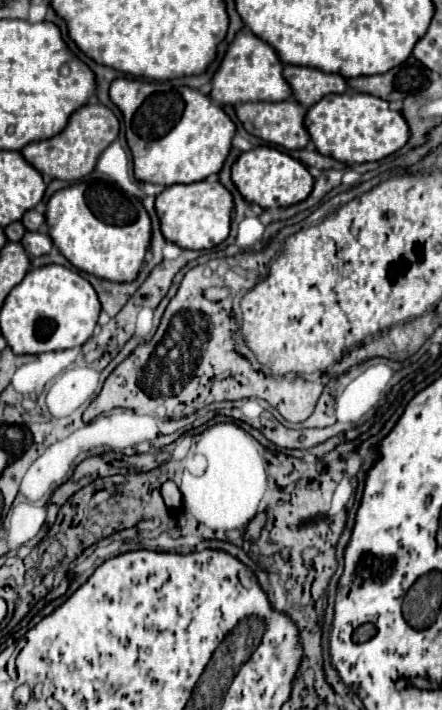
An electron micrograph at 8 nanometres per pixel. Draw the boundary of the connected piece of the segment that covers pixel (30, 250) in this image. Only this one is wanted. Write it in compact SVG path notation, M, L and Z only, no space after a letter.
M26 232L20 242L28 256L42 256L48 254L52 248L52 240L46 232Z

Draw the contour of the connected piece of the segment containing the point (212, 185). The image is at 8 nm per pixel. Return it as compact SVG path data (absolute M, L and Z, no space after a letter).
M192 182L174 184L164 188L154 202L156 214L160 218L162 234L168 242L184 250L208 250L226 240L230 232L230 214L234 208L230 192L220 182Z

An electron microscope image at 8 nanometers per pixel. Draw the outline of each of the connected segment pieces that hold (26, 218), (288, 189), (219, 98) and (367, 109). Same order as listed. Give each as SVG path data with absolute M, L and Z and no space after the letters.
M42 206L28 210L28 212L22 216L20 222L24 224L26 230L40 230L40 228L44 228L46 222L44 222L44 210L42 210Z
M256 146L242 152L232 164L232 182L246 202L254 202L262 208L286 208L308 198L314 178L302 162L290 158L288 154L270 146Z
M248 28L240 30L222 56L218 70L212 76L210 100L214 104L238 104L238 102L280 102L290 98L290 86L282 78L282 62L270 44L254 36Z
M350 90L344 94L328 94L310 106L306 110L304 126L322 156L330 156L346 164L376 162L402 148L410 136L404 116L396 110L390 110L388 102Z

